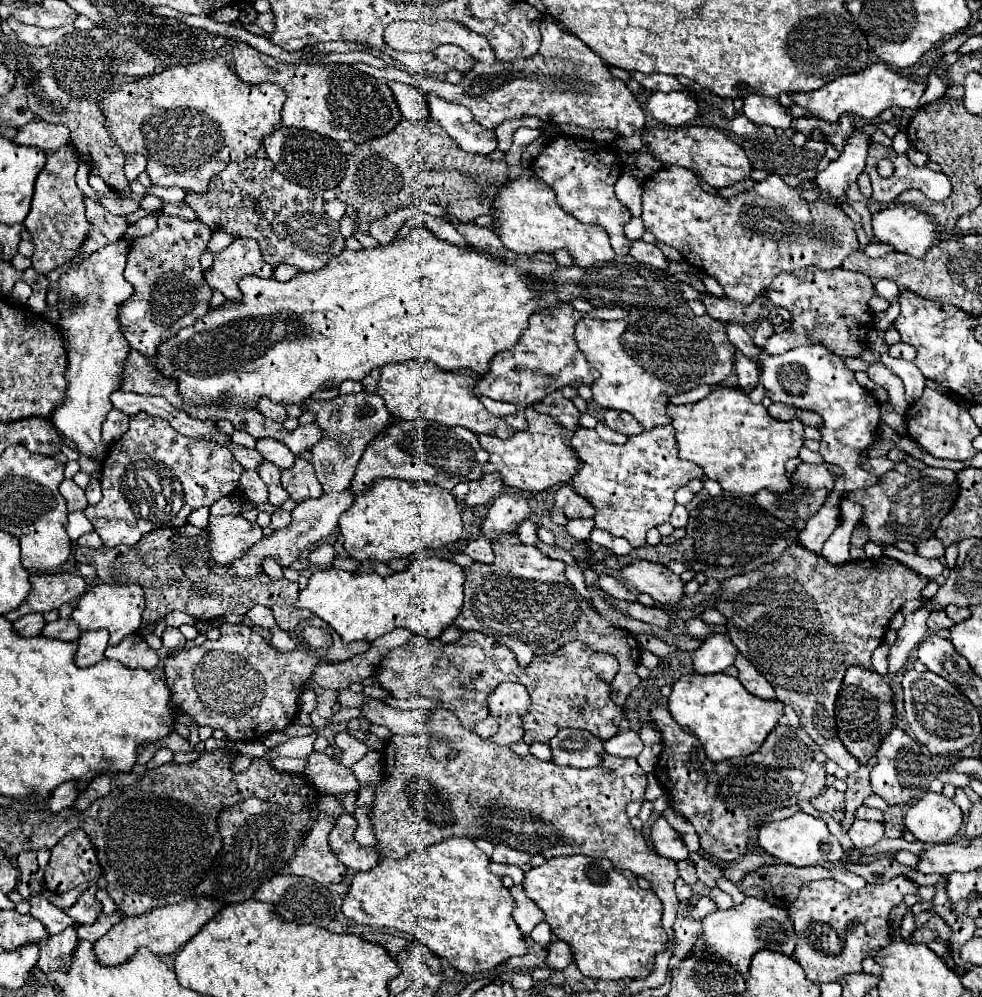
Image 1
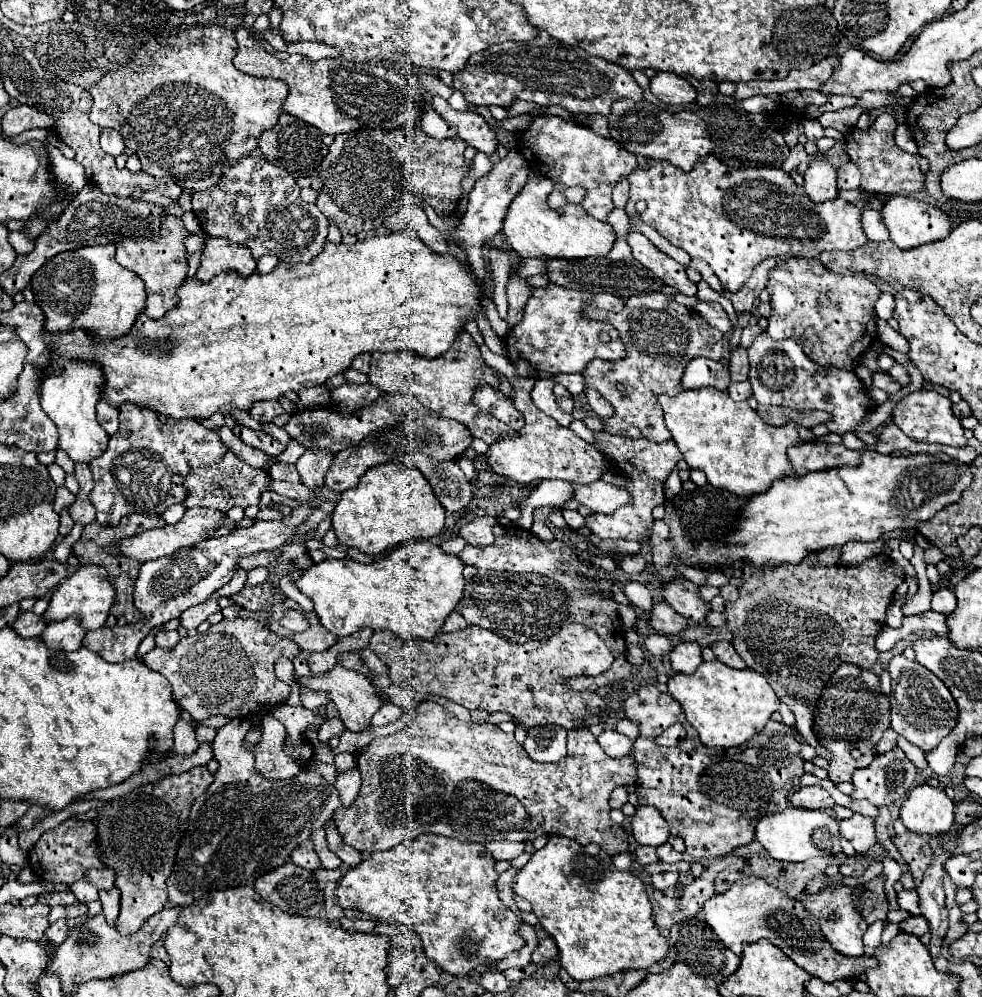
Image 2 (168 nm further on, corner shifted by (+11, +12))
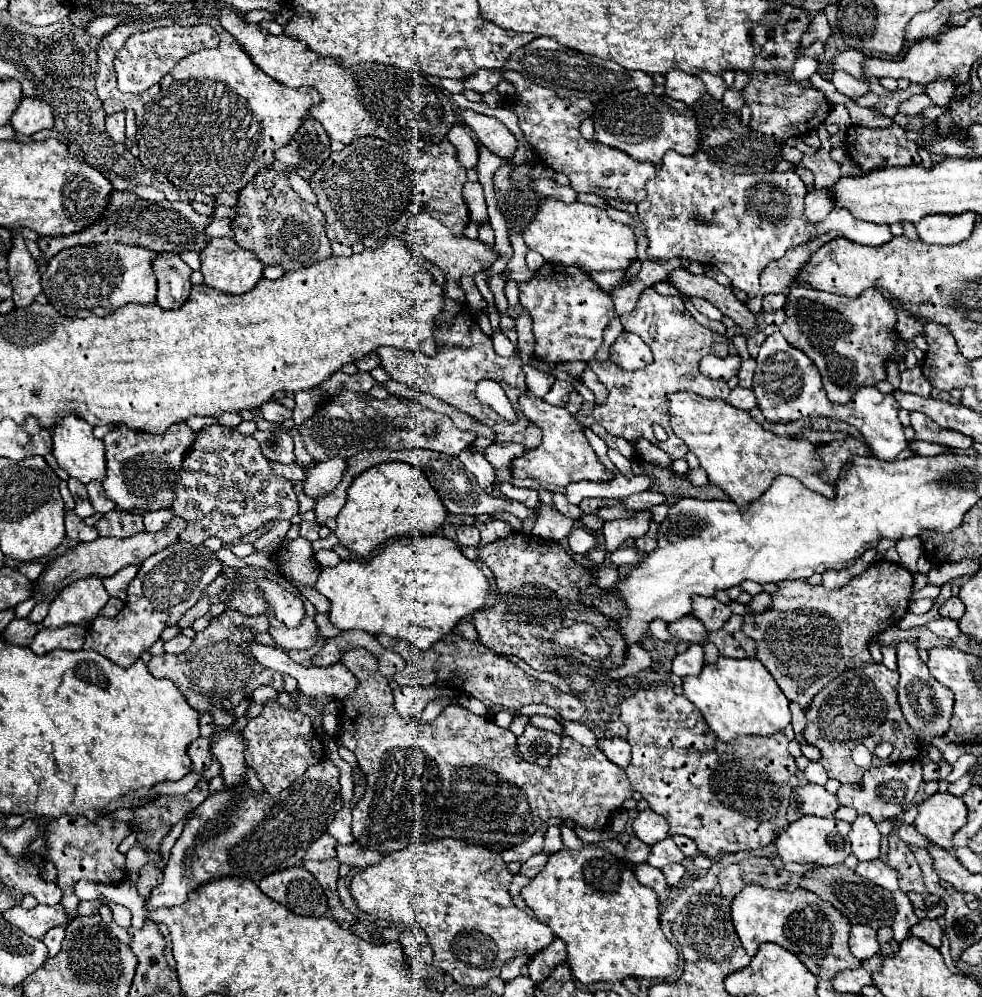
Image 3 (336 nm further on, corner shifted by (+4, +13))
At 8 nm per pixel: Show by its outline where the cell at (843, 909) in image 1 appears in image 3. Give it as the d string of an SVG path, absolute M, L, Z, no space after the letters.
M854 924L852 926L848 946L850 946L850 952L860 960L872 958L874 954L880 952L880 944L876 940L876 932L872 928L868 928L868 926L862 926L862 924Z

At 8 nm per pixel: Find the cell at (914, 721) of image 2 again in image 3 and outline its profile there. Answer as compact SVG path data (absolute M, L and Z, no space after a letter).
M902 640L898 644L898 674L900 674L900 684L896 690L898 690L898 702L902 708L902 714L908 726L912 728L916 742L922 746L930 746L934 738L942 738L950 728L954 694L950 688L946 688L936 678L932 678L928 666L918 656L916 644L910 640Z

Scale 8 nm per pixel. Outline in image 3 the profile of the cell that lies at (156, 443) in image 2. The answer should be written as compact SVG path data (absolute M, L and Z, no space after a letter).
M186 422L172 426L166 434L156 436L148 432L130 430L118 424L106 438L106 462L108 474L102 480L104 494L116 504L116 510L140 508L146 512L170 508L174 502L174 488L178 484L178 472L186 454L192 450L198 432L194 432Z

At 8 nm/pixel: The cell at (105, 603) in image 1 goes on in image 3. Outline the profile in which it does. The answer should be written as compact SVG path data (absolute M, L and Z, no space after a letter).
M88 576L72 582L50 604L50 612L44 618L44 626L64 626L64 624L80 624L82 620L90 620L100 614L104 604L110 600L102 578Z

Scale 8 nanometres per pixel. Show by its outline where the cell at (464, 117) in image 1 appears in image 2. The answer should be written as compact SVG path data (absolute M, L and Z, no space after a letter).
M433 97L433 109L449 123L453 123L457 127L457 135L471 147L475 147L477 151L483 151L487 155L491 155L499 141L495 139L495 133L491 131L491 127L487 125L487 121L473 111L455 111L445 99L441 97Z

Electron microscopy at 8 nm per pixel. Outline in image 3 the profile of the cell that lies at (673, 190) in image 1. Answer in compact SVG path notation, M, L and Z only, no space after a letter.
M668 150L668 154L662 160L662 170L646 182L646 192L646 200L638 204L638 216L642 222L646 222L646 236L650 240L648 258L692 258L700 264L716 266L732 280L734 288L744 290L748 296L756 296L760 292L758 276L772 260L782 258L788 248L802 246L814 236L836 232L838 236L844 236L846 240L864 246L882 246L884 242L892 240L888 226L852 218L852 214L840 206L832 208L824 222L812 224L804 216L804 196L808 190L796 170L770 172L762 176L732 174L720 170L720 166L716 166L702 150L692 156L682 156L678 152Z

